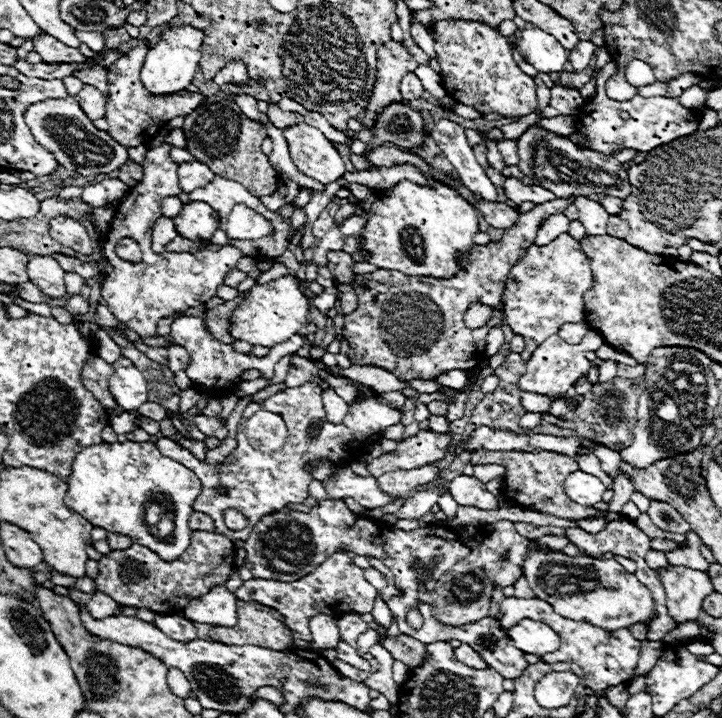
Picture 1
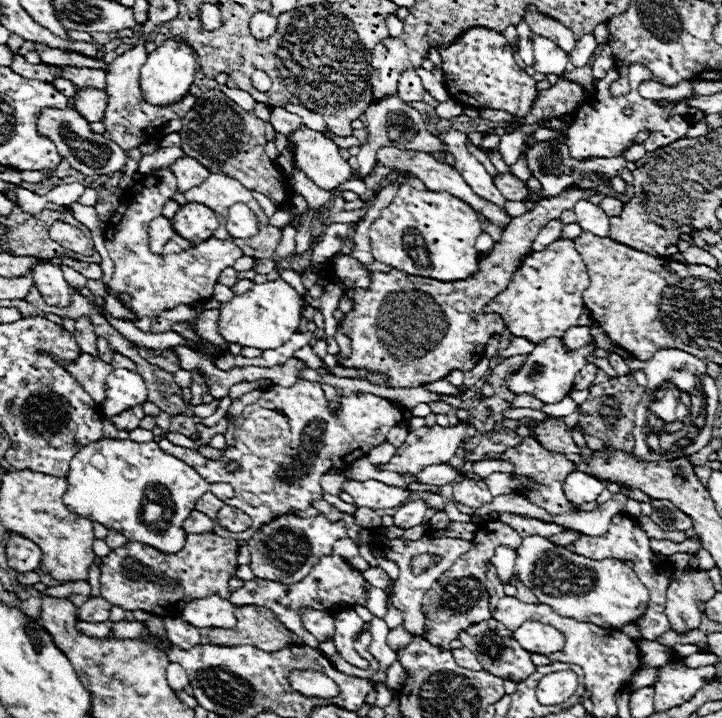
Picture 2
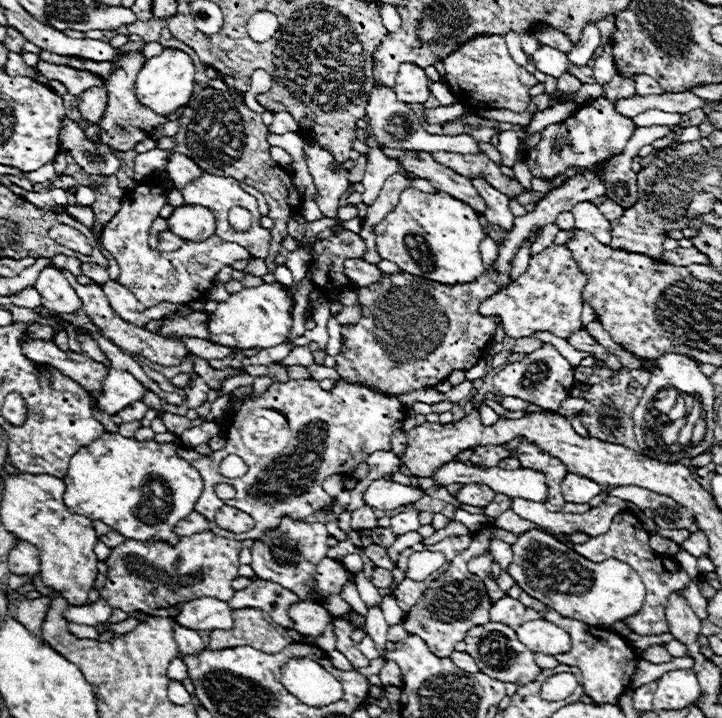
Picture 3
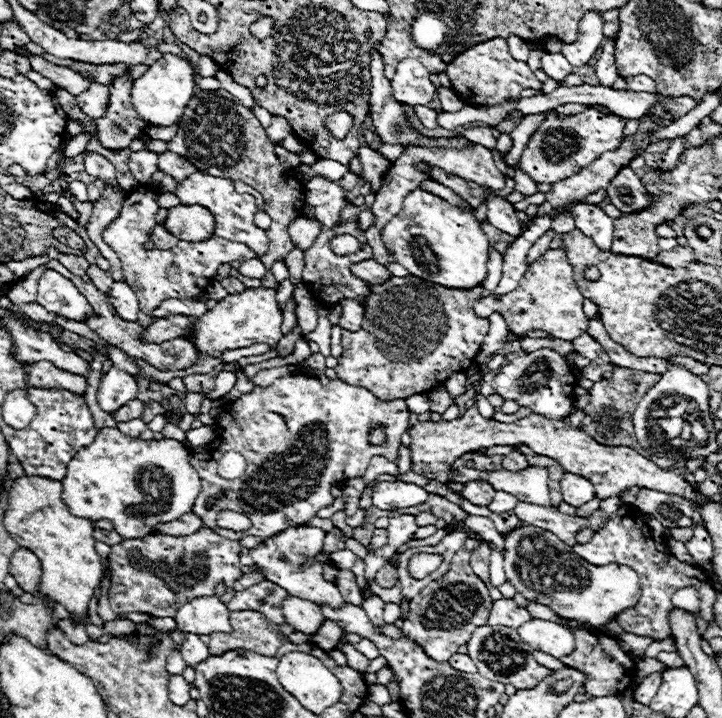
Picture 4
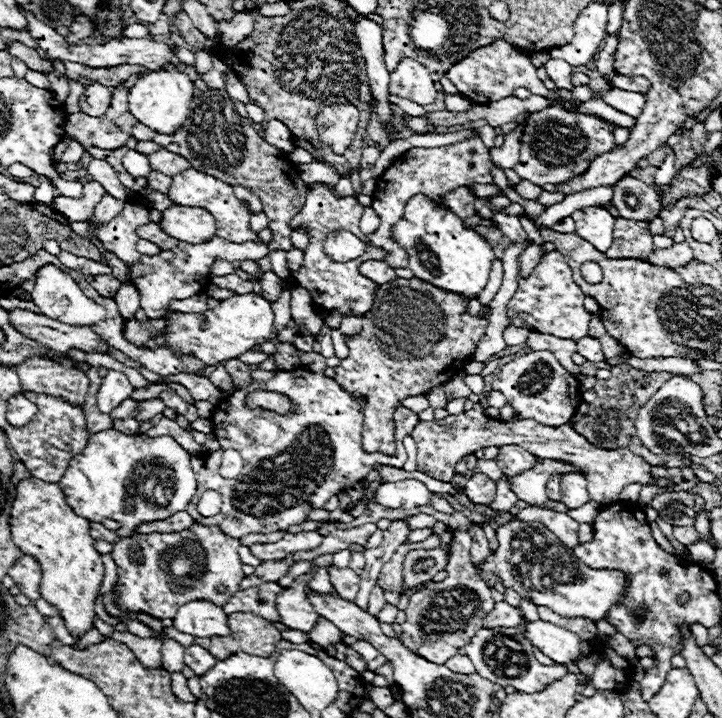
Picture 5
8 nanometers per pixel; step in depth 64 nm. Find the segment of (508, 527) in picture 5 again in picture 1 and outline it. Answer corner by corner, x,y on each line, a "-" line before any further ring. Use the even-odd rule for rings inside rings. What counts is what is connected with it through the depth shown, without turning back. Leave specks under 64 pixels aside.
530,540
522,572
532,592
540,600
546,600
554,612
564,618
584,620
604,630
620,630
654,616
650,590
632,572
626,572
614,558
596,560
588,556
568,556
558,550
544,552
538,548
536,540

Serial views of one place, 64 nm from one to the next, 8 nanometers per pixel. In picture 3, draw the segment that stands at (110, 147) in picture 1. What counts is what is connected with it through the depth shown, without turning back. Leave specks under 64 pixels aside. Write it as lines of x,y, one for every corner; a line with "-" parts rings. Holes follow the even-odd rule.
70,118
62,120
60,146
62,146
62,152
68,152
86,174
112,176
120,168
120,162
114,156
114,150
104,144
86,140
84,130

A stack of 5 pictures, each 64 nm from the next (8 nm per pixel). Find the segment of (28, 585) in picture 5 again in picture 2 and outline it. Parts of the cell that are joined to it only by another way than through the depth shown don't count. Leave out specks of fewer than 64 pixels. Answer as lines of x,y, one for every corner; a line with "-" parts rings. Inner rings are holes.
20,534
10,536
6,556
8,556
8,566
16,572
34,572
42,560
40,548

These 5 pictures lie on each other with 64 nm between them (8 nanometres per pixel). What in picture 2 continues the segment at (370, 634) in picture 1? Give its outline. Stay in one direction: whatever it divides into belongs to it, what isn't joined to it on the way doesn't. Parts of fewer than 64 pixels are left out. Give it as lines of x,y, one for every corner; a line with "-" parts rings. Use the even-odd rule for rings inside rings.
364,632
358,640
356,640
356,650
360,652
360,656
364,656
364,658
368,658
368,660
374,660
374,656
368,652
368,646
370,646
370,642
372,642
372,636
370,636
370,632

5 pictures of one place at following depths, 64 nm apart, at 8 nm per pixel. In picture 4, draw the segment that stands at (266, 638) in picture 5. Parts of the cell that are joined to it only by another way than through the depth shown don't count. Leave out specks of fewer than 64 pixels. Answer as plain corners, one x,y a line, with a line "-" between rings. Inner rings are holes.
230,612
230,634
210,634
210,652
220,656
222,652
230,652
236,648
260,652
264,656
274,656
276,650
288,642
284,634
278,632
274,624
270,624
260,612

